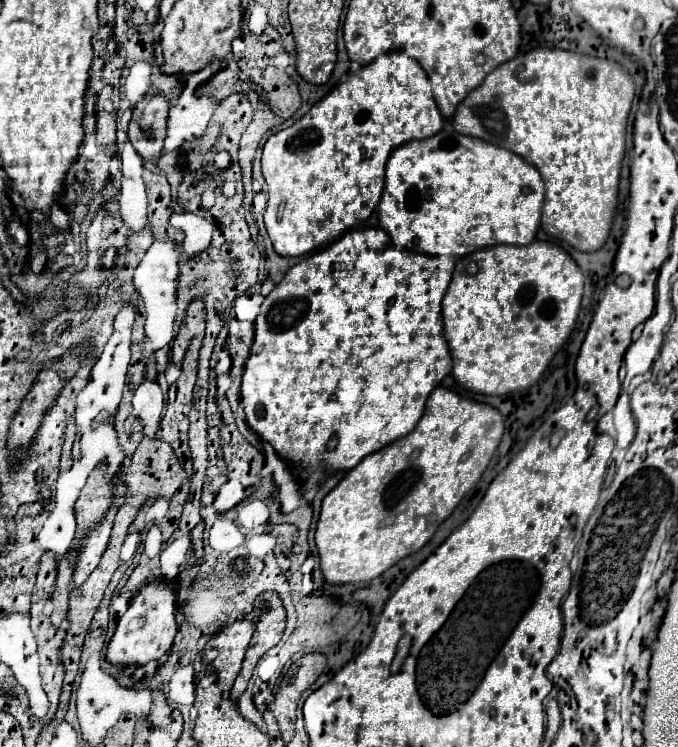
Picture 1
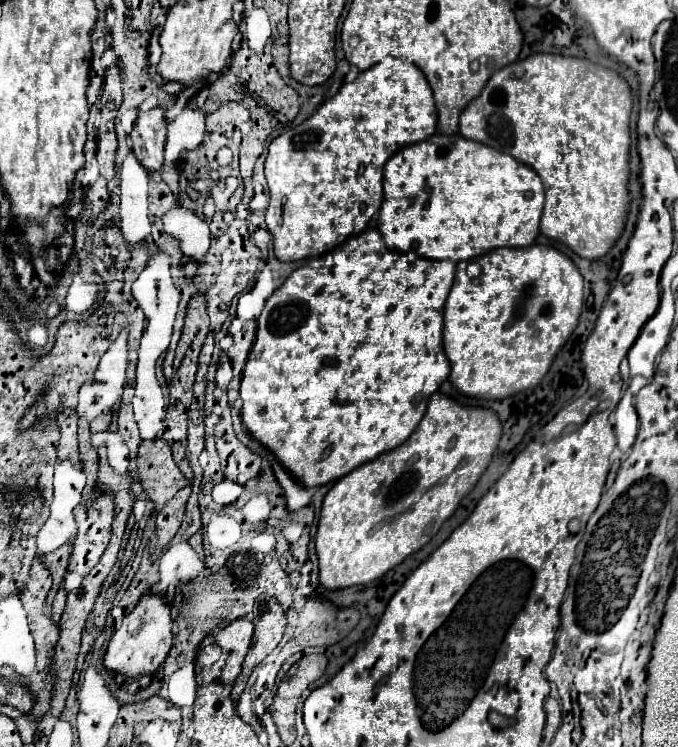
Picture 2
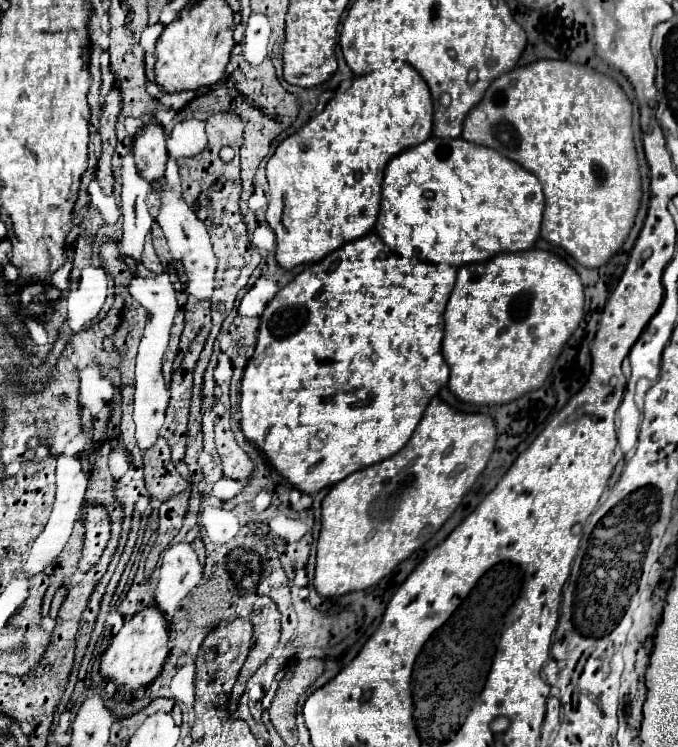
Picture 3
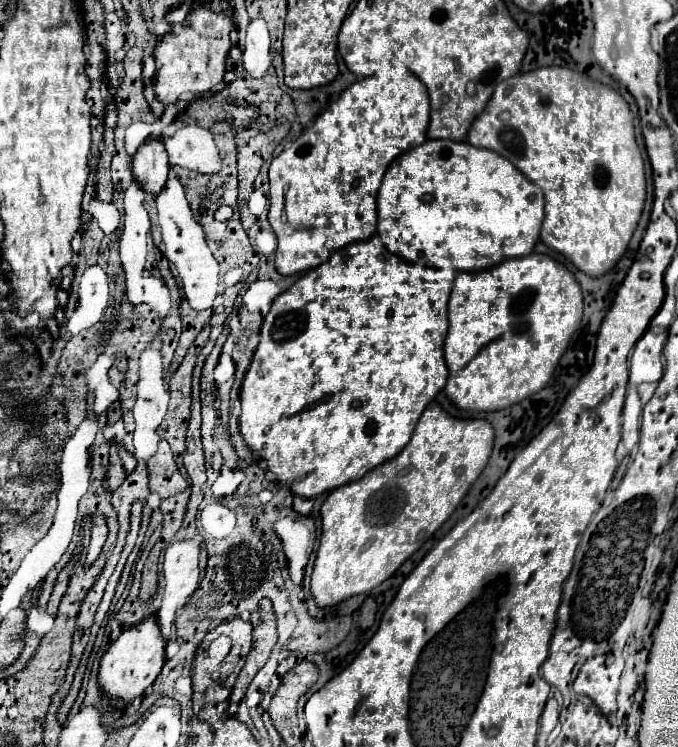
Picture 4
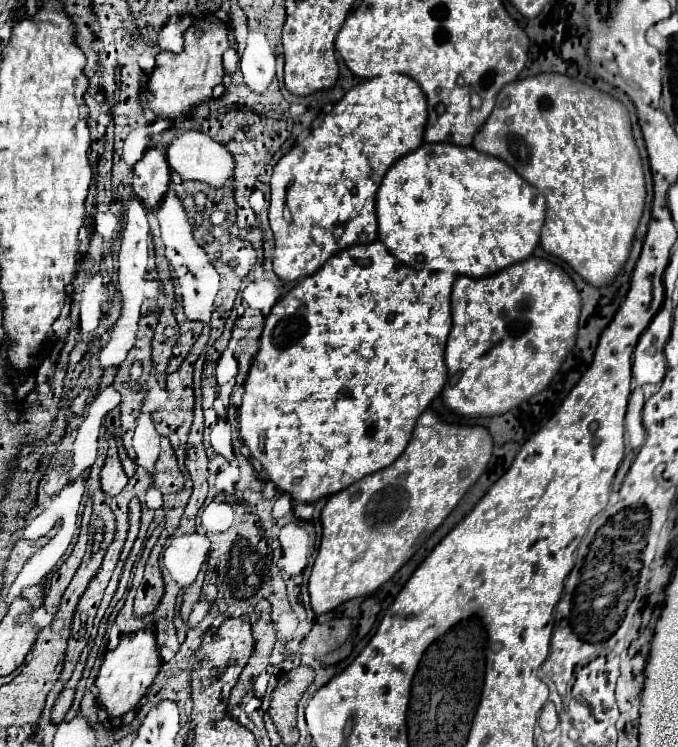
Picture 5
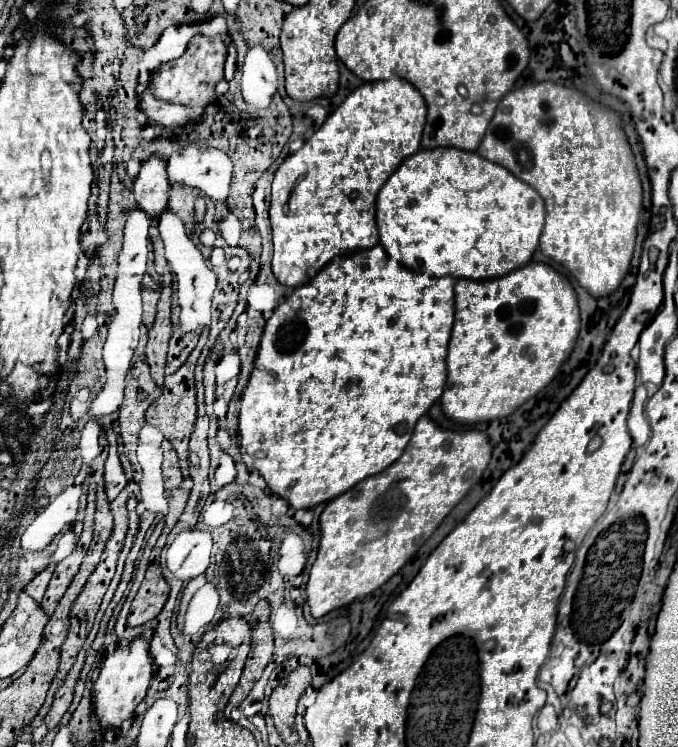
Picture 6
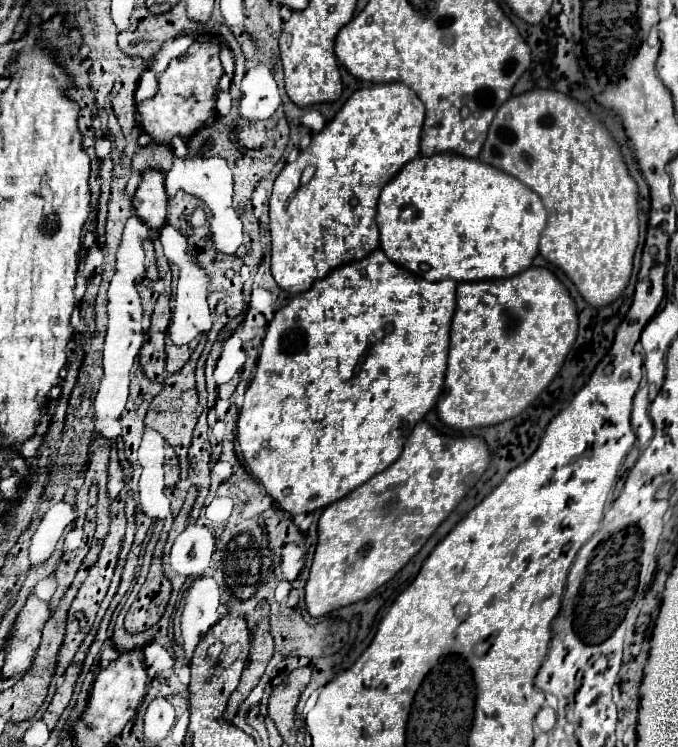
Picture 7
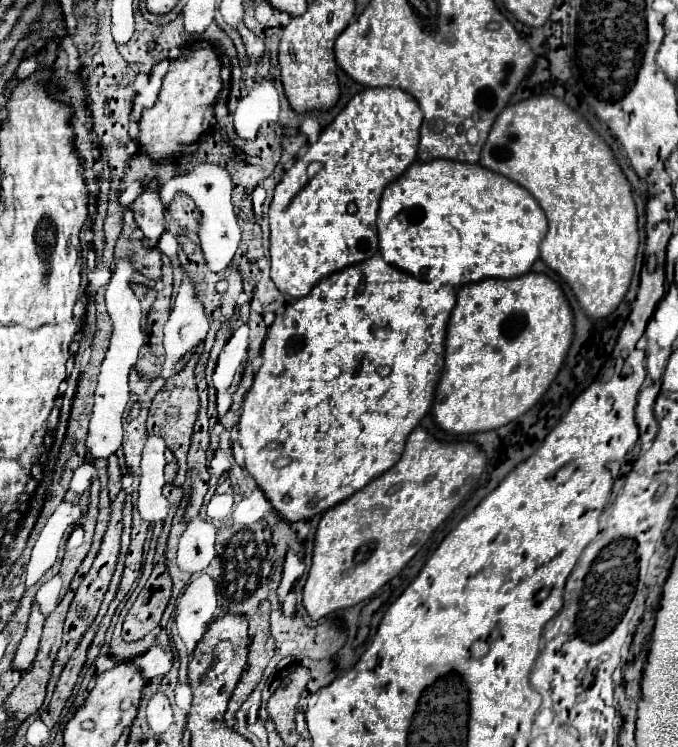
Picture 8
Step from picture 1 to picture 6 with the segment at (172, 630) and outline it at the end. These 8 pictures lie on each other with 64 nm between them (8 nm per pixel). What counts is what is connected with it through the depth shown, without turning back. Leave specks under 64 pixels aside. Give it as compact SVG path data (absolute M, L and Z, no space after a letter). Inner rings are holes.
M144 636L134 638L130 644L114 650L102 662L98 680L94 682L94 714L100 728L120 728L120 724L134 716L136 706L144 700L150 680L154 676L154 660L150 656L150 640Z

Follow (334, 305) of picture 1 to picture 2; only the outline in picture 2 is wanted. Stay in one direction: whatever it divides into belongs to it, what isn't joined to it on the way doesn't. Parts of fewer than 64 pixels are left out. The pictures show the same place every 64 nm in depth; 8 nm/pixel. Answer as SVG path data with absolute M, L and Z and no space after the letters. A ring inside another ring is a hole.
M368 228L356 236L346 238L344 244L320 256L316 260L318 262L316 268L304 266L294 270L286 278L286 282L280 288L276 288L274 294L266 300L266 306L258 318L256 342L248 356L246 368L242 372L242 384L240 384L240 398L244 402L242 422L246 430L258 442L262 442L284 464L284 468L292 472L304 486L322 486L326 482L342 478L354 468L358 468L360 464L376 458L378 454L400 446L422 420L430 394L434 394L450 374L450 360L446 360L444 346L442 346L442 306L454 282L456 264L450 260L428 260L422 256L414 256L412 252L400 254L400 252L388 250L384 244L386 242L382 234L374 228Z

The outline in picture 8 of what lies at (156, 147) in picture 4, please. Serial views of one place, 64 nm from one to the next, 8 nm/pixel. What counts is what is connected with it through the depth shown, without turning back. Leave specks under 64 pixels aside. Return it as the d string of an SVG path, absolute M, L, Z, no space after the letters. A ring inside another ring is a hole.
M150 180L142 188L142 194L132 204L132 212L138 228L144 232L144 238L150 242L148 246L156 246L164 232L164 204L160 200L158 180Z

